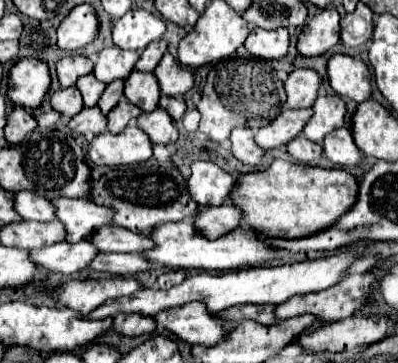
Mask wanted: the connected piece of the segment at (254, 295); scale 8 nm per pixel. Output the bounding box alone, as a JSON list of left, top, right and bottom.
[85,251,357,319]

